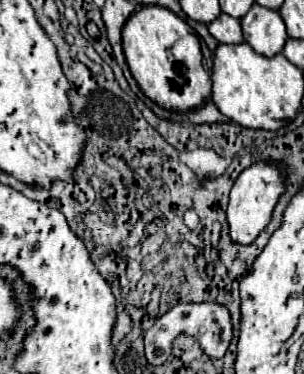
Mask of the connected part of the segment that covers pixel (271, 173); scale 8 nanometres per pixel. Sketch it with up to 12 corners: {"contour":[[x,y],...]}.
{"contour":[[271,160],[245,168],[231,188],[233,242],[251,244],[285,192]]}

